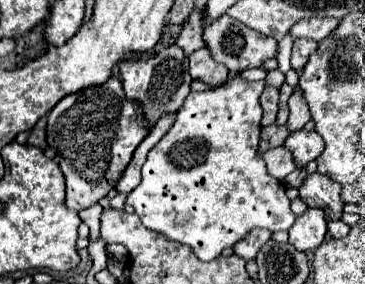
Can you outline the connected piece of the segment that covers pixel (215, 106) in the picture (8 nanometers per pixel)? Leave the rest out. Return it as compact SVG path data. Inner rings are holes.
M242 75L216 89L192 91L182 109L178 109L174 125L148 153L142 165L142 183L126 197L126 203L134 207L144 227L162 233L166 239L190 245L202 261L216 259L226 247L242 241L250 229L288 231L296 221L286 197L286 185L266 171L266 163L258 153L262 117L258 97L262 91L264 81L246 81Z

